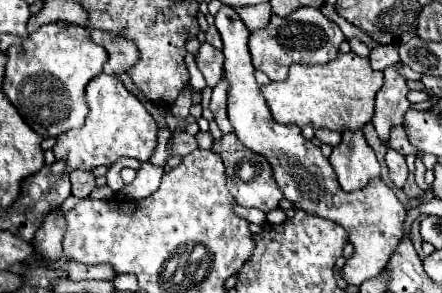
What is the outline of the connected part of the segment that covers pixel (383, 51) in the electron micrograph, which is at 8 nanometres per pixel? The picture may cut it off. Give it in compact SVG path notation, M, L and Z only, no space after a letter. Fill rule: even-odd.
M380 45L380 47L372 49L370 63L372 63L372 67L378 69L378 71L384 71L386 67L390 67L390 63L400 63L396 47L392 47L392 45Z

